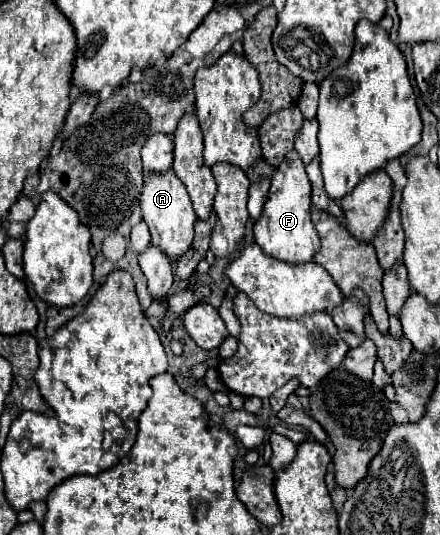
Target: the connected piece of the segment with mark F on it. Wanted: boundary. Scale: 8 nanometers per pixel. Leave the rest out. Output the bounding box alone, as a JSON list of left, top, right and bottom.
[254,149,320,263]

